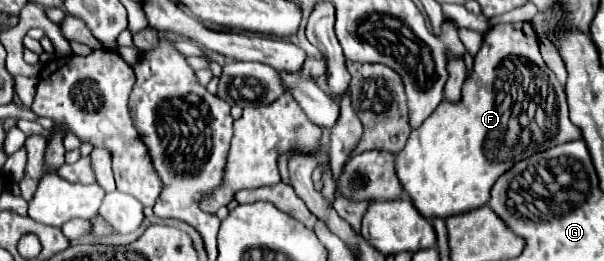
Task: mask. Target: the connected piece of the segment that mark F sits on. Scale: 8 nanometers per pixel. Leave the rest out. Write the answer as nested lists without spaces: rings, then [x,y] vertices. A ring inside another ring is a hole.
[[[496,25],[496,27],[492,27],[492,29],[486,33],[484,43],[482,43],[482,49],[480,49],[480,51],[476,53],[476,57],[474,57],[474,67],[472,67],[472,73],[466,77],[466,81],[464,81],[464,85],[462,85],[462,97],[460,97],[460,101],[452,103],[452,101],[448,101],[448,99],[442,99],[442,103],[438,105],[438,109],[436,109],[418,129],[414,129],[414,131],[410,133],[410,139],[408,139],[404,151],[400,151],[398,157],[396,157],[396,173],[400,175],[400,181],[402,181],[404,191],[412,197],[416,209],[418,209],[424,217],[428,217],[428,219],[432,219],[432,217],[442,217],[442,219],[446,219],[446,217],[450,217],[450,215],[464,213],[464,211],[470,211],[470,209],[476,209],[476,207],[486,205],[488,199],[490,199],[490,191],[492,191],[496,179],[498,179],[500,175],[504,175],[504,173],[506,173],[512,165],[516,165],[518,161],[522,161],[522,159],[526,159],[526,157],[530,157],[530,155],[534,155],[534,153],[546,151],[546,149],[550,149],[550,147],[556,147],[556,145],[560,145],[560,143],[568,143],[568,141],[576,141],[576,139],[580,139],[580,129],[578,129],[576,125],[572,125],[570,119],[568,119],[568,103],[566,103],[564,87],[558,83],[556,75],[554,75],[554,73],[548,69],[548,65],[544,63],[544,59],[542,59],[542,55],[540,55],[540,47],[538,47],[536,35],[534,35],[534,33],[532,33],[532,35],[526,35],[526,33],[524,33],[522,29],[518,29],[516,25]]]

